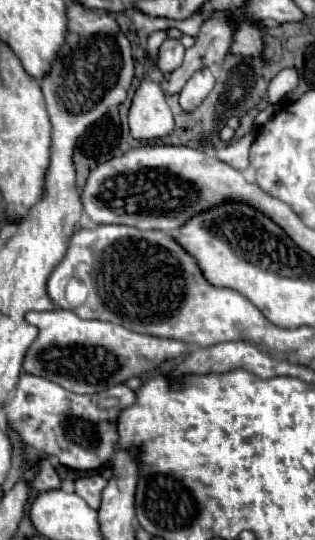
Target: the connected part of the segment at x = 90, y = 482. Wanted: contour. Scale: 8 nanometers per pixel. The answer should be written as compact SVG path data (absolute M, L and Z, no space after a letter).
M89 475L89 477L79 477L75 481L75 493L87 501L89 507L99 509L101 505L101 491L107 485L107 481L101 475Z

